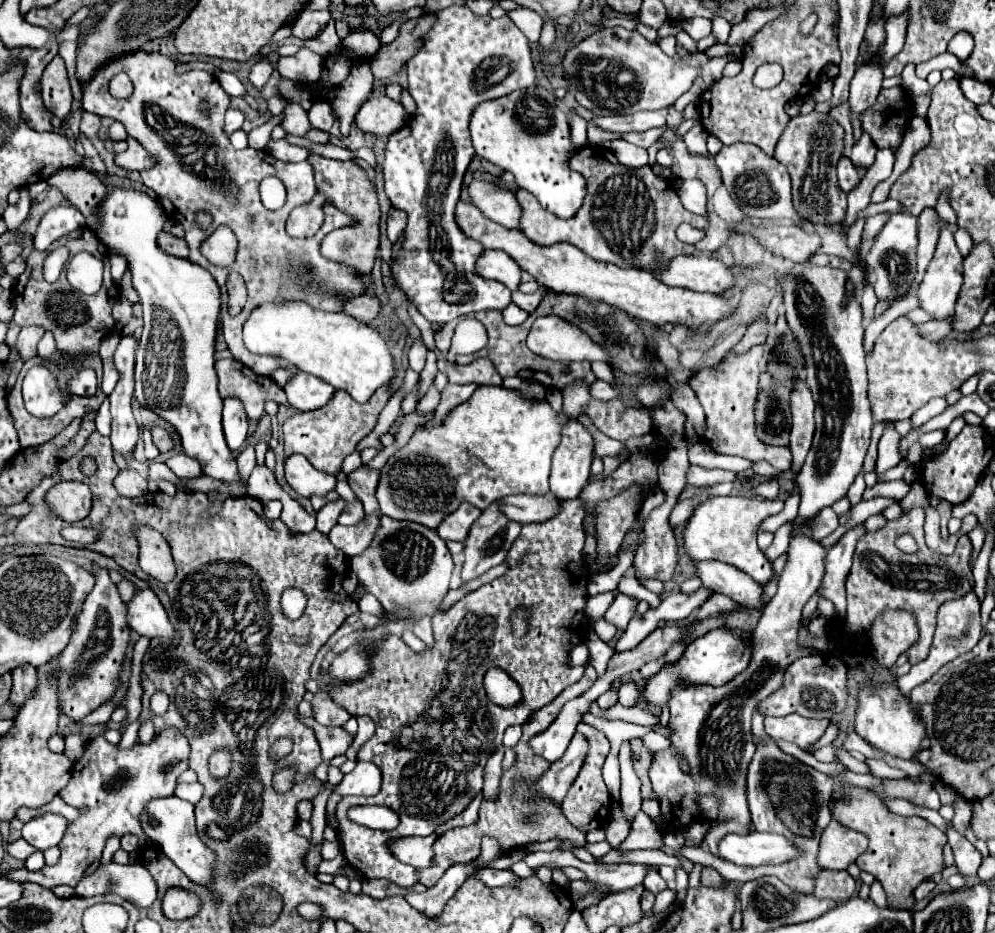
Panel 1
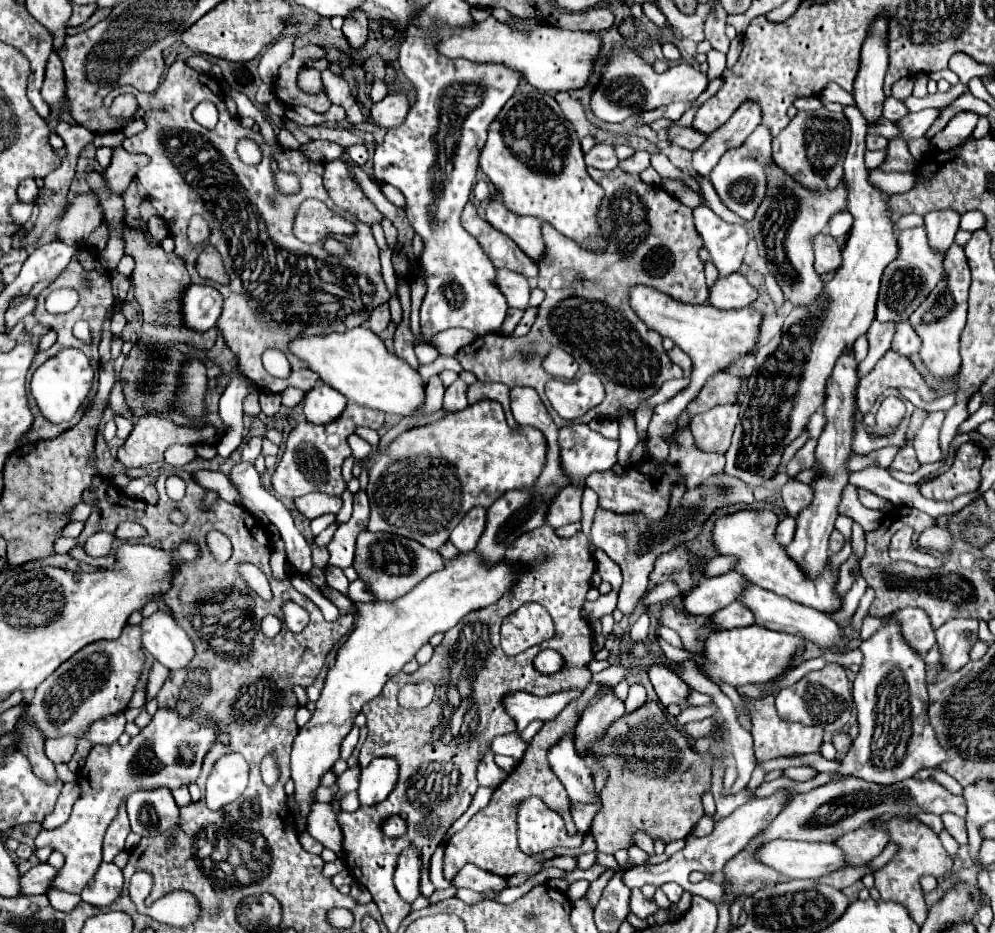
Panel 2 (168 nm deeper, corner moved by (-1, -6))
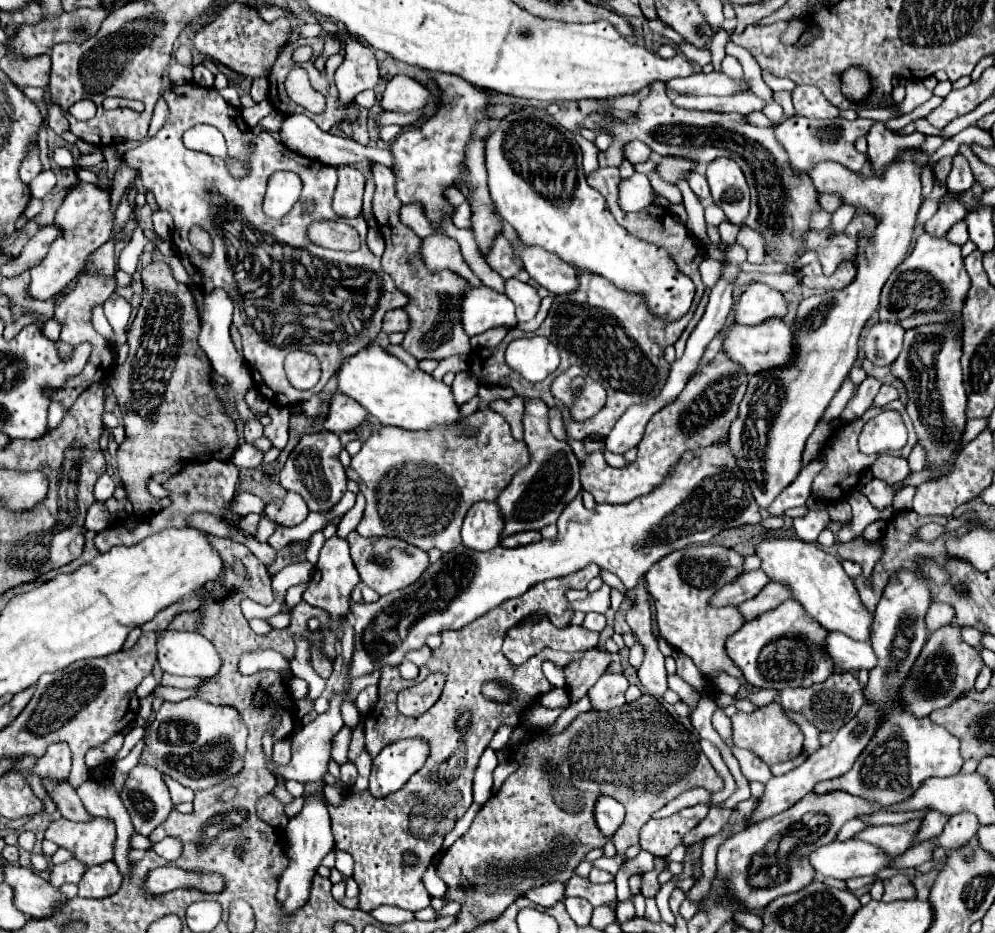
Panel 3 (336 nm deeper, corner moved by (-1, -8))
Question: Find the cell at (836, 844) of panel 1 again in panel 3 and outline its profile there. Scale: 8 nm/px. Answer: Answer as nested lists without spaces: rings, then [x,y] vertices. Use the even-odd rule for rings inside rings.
[[[910,820],[898,826],[872,826],[858,832],[854,838],[876,844],[878,848],[884,848],[888,856],[898,856],[910,848],[918,826],[920,826],[920,820]]]

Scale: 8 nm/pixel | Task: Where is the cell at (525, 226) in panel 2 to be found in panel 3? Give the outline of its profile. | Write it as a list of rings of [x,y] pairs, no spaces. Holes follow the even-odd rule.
[[[512,244],[516,258],[524,264],[540,286],[548,288],[552,294],[564,294],[576,290],[576,270],[570,264],[564,264],[560,256],[544,252],[542,248],[528,248],[528,244]]]

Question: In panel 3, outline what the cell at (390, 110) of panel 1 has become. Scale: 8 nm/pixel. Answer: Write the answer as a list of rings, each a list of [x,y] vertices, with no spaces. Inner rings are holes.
[[[398,74],[386,84],[380,106],[382,110],[390,112],[416,112],[424,108],[426,100],[428,100],[428,90],[420,82],[416,82],[410,76]]]

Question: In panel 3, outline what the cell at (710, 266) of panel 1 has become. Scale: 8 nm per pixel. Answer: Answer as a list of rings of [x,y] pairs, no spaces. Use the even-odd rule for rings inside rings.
[[[750,282],[732,306],[732,318],[738,324],[748,324],[748,326],[760,324],[770,316],[780,318],[784,314],[786,314],[784,296],[778,290],[758,282]]]

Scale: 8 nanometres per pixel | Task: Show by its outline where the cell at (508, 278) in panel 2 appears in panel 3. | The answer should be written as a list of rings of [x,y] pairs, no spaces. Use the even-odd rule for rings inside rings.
[[[506,280],[504,294],[516,304],[516,318],[518,322],[528,322],[534,318],[540,306],[540,296],[536,294],[536,288],[532,288],[526,282],[520,280]]]

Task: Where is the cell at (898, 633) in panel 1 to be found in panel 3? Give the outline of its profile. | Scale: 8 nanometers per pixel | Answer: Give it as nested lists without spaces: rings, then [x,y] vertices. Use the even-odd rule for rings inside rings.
[[[934,602],[930,604],[928,612],[926,612],[926,628],[928,628],[928,634],[948,626],[954,622],[954,610],[950,604],[944,604],[944,602]]]

